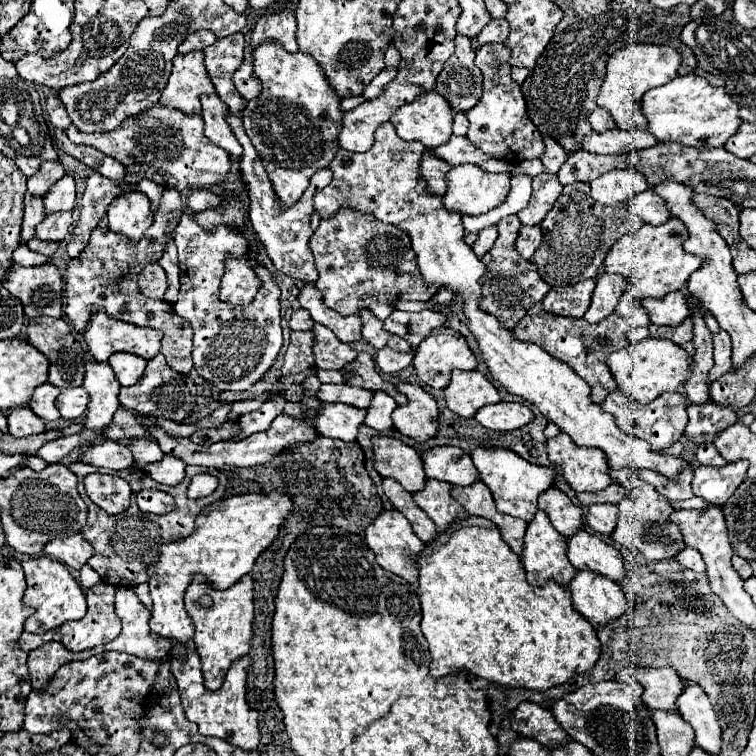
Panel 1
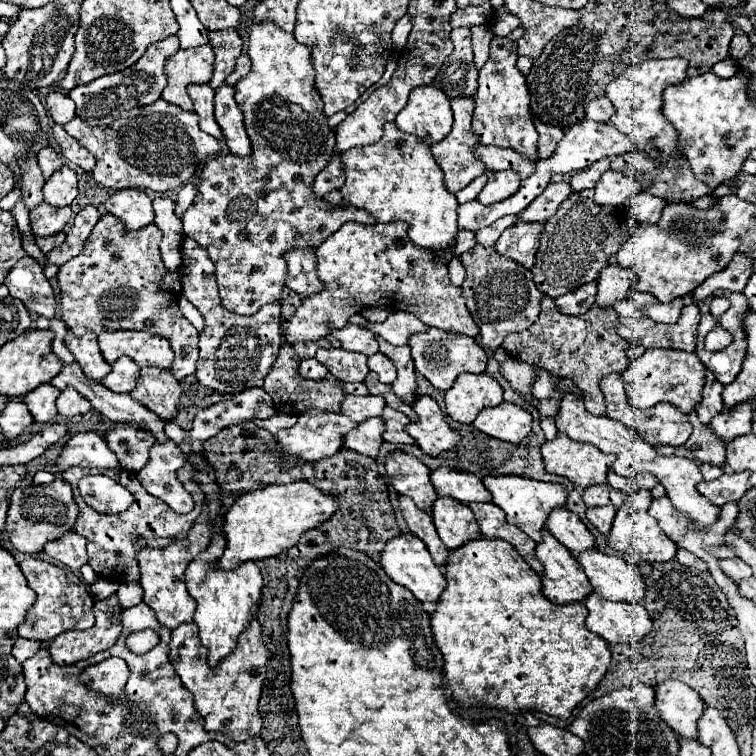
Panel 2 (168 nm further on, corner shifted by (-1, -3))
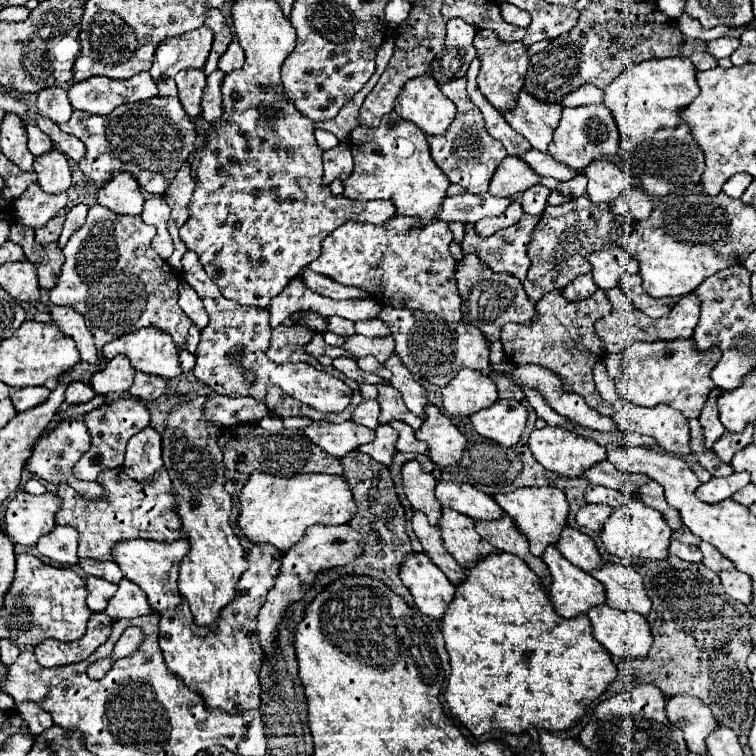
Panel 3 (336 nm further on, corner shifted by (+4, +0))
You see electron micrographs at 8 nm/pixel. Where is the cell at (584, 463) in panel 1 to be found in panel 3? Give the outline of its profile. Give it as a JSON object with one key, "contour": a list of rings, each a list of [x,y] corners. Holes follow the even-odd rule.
{"contour":[[[545,426],[541,430],[533,430],[529,436],[529,448],[541,466],[545,466],[547,470],[565,474],[569,478],[583,476],[583,472],[587,468],[591,468],[593,464],[603,462],[607,458],[605,446],[599,446],[593,438],[585,438],[585,436],[577,434],[575,430],[567,430],[563,426]]]}

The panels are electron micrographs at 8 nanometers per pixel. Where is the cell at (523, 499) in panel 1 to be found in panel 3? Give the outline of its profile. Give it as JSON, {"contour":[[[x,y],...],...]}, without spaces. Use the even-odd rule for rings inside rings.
{"contour":[[[543,486],[543,488],[519,488],[511,494],[499,494],[495,496],[497,504],[513,518],[517,528],[527,536],[531,544],[531,554],[541,556],[547,546],[555,546],[559,542],[561,530],[567,524],[567,514],[569,514],[569,504],[565,500],[565,494],[553,486]]]}

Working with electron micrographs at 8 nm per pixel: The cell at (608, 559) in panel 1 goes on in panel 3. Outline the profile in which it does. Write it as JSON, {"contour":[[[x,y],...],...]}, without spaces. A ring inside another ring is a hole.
{"contour":[[[605,564],[603,568],[593,570],[591,576],[605,586],[607,604],[611,608],[635,612],[641,616],[649,614],[651,600],[645,592],[641,574],[633,568],[621,564]]]}

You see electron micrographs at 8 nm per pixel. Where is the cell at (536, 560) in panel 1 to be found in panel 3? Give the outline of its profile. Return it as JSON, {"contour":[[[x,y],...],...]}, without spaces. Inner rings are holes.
{"contour":[[[549,546],[543,554],[553,584],[549,588],[549,598],[553,608],[563,618],[575,618],[587,614],[593,606],[605,604],[605,588],[591,574],[573,566],[567,558],[559,554],[555,546]]]}

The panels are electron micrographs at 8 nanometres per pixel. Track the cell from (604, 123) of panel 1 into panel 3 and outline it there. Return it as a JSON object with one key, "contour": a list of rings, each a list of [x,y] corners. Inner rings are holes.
{"contour":[[[593,84],[579,86],[573,94],[567,94],[563,98],[563,106],[589,106],[589,104],[601,104],[603,102],[603,90],[599,90]]]}

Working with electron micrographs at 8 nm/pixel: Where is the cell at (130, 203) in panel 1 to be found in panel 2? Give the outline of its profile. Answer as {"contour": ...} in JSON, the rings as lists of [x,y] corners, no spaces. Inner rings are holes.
{"contour":[[[122,189],[116,191],[106,203],[106,211],[118,217],[126,229],[136,231],[152,223],[154,211],[150,197],[140,189]]]}

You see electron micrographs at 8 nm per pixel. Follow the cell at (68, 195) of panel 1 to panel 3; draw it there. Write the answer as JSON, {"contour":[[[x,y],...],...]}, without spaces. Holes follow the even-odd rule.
{"contour":[[[49,150],[49,154],[41,154],[33,162],[33,170],[39,176],[39,184],[45,192],[57,194],[71,186],[71,170],[67,156],[59,150]]]}

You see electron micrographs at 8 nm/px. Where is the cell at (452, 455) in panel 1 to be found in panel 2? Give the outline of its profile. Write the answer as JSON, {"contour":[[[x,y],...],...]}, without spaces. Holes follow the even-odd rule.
{"contour":[[[438,467],[430,473],[430,479],[432,479],[432,485],[436,487],[438,495],[448,495],[448,497],[454,497],[462,503],[492,501],[482,479],[472,473],[452,471],[448,467]]]}

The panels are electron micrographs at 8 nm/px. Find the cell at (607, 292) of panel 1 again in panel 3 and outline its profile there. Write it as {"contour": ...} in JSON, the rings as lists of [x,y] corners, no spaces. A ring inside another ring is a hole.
{"contour":[[[611,242],[607,246],[611,248],[603,248],[589,254],[591,276],[601,290],[615,288],[623,274],[639,272],[639,262],[637,258],[633,258],[633,254],[629,254],[627,250],[621,250],[617,242]]]}

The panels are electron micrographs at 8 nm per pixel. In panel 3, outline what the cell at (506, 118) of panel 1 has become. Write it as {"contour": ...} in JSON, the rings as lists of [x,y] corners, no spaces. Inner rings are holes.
{"contour":[[[479,30],[475,34],[473,46],[477,50],[477,56],[481,60],[481,70],[477,76],[477,86],[479,90],[485,94],[485,98],[497,108],[497,110],[511,110],[515,108],[515,100],[517,94],[523,88],[523,80],[525,80],[525,72],[529,68],[529,54],[527,54],[527,46],[523,42],[511,42],[511,44],[503,44],[493,30]]]}

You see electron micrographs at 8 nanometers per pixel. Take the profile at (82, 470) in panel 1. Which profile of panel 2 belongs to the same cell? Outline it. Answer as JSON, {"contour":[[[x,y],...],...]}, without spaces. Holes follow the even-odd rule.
{"contour":[[[186,463],[180,469],[180,481],[184,483],[184,487],[188,487],[188,493],[192,495],[196,507],[194,511],[190,511],[188,515],[178,515],[174,509],[170,509],[164,501],[158,501],[158,497],[152,497],[150,493],[146,493],[146,489],[142,489],[140,481],[136,479],[136,473],[124,471],[122,467],[118,469],[100,469],[100,473],[112,477],[114,481],[122,483],[124,487],[128,487],[128,491],[134,495],[134,505],[128,507],[128,511],[114,515],[114,517],[104,517],[100,513],[96,513],[92,507],[86,505],[86,501],[80,497],[78,493],[78,481],[80,477],[84,477],[86,473],[98,473],[98,469],[82,469],[82,467],[70,467],[62,473],[62,479],[68,481],[74,489],[74,499],[80,505],[80,513],[78,513],[78,521],[74,525],[74,533],[82,535],[88,539],[88,565],[96,571],[98,577],[114,581],[114,583],[126,583],[126,581],[140,581],[140,569],[136,563],[136,555],[140,549],[154,549],[154,547],[164,547],[170,545],[174,539],[186,539],[190,527],[194,525],[194,521],[198,519],[198,515],[202,513],[204,505],[206,505],[206,497],[202,495],[202,485],[198,485],[198,481],[194,481],[194,463]]]}

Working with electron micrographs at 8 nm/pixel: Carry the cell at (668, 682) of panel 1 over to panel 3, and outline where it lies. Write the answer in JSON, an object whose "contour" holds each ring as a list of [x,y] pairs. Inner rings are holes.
{"contour":[[[673,696],[667,702],[667,718],[685,734],[689,752],[707,754],[705,738],[719,726],[709,706],[693,696]]]}

